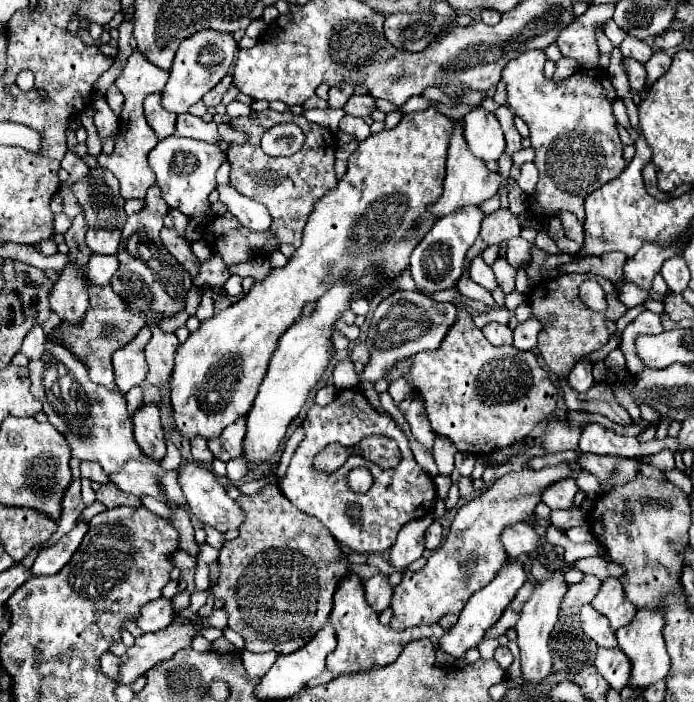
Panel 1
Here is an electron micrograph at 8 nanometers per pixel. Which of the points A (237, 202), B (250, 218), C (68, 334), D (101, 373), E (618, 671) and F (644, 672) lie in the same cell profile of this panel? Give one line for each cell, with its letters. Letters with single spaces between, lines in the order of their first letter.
A B
C D
E
F

